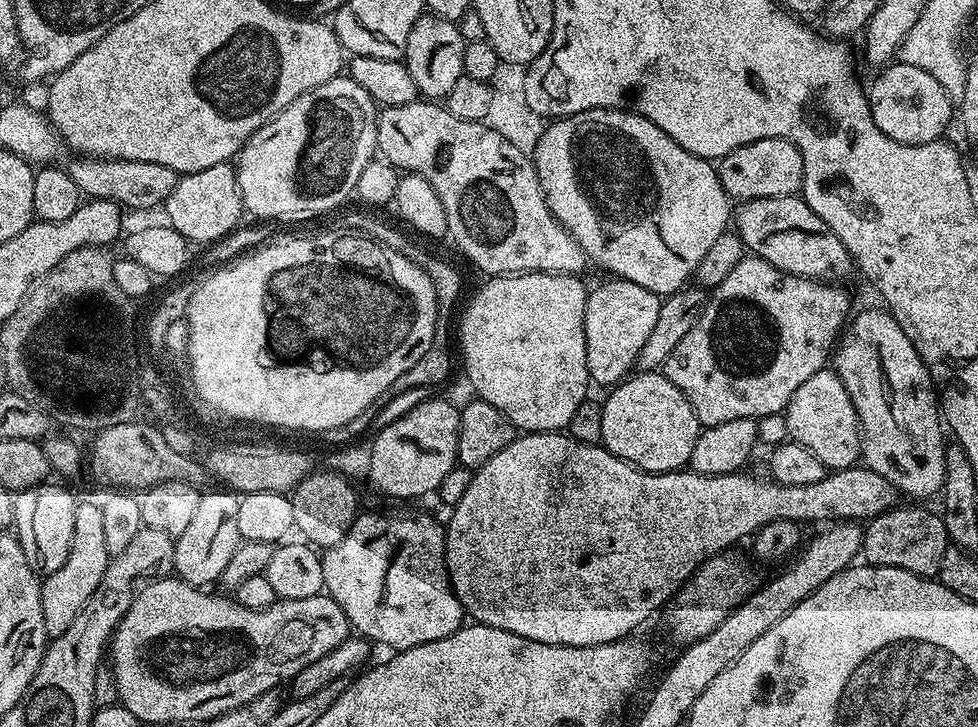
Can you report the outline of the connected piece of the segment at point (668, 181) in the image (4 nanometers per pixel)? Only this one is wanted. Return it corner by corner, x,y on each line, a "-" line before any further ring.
595,108
586,110
582,114
553,119
545,127
541,140
536,146
534,163
553,218
576,239
578,246
582,246
585,257
591,263
593,260
598,267
605,268
608,274
613,277
629,280
638,286
646,286
646,290
650,290
655,296
663,298
681,291
693,279
698,262
702,262
702,258
706,258
710,246
714,246
714,242
718,242
718,238
722,238
722,234
729,231
730,208
728,212
728,204
730,205
730,197
722,186
719,171
714,167
713,161
690,154
690,150
678,146
678,142
674,142
674,138
670,138
670,134
658,130
658,126
654,126
654,122
650,122
634,112
625,112
623,108

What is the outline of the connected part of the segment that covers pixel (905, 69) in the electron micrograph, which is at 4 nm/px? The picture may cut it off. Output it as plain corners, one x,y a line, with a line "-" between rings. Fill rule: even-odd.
892,62
887,65
876,76
872,88
867,89
868,105
872,111
874,122
878,126
878,130
882,130
882,134
886,134
886,138
894,138
894,142
902,142
903,144
929,144
935,140
941,139
948,128
948,123
954,120
954,102
946,94
946,90
942,90
942,86
938,86
938,81
930,78
930,74
926,74
926,70
918,70
918,66
910,66
899,62

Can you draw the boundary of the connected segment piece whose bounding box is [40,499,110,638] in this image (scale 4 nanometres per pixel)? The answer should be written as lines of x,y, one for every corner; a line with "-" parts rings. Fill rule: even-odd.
81,499
74,514
74,538
70,544
70,554
58,570
47,573
40,585
42,594
42,618
46,622
49,637
61,636
70,627
70,622
86,606
86,602
98,590
98,582
106,574
110,555
107,552
105,528
102,523
101,505
95,500

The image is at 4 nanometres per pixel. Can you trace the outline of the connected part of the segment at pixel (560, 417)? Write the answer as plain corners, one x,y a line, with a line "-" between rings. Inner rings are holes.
521,272
519,274
505,274
502,276
494,276
485,279
485,284
477,290
472,296
472,301
468,304
468,309
464,312
464,317
458,320
458,326
460,322
460,350
458,346
458,352
464,355
464,372
468,375
468,380
472,383
472,388
479,399
484,400
490,406
494,406
498,410
502,410
502,414
506,414
506,418
510,418
510,422
517,430
523,430
525,433
530,432
558,432
567,429
570,418
574,418
574,410
578,410
578,406
582,406
584,400
589,399
590,381
588,379
588,367
586,366
586,330
584,329
584,319
586,318
586,302
588,301
589,289
584,288
584,284
580,281
581,277
576,274
558,274
557,272

